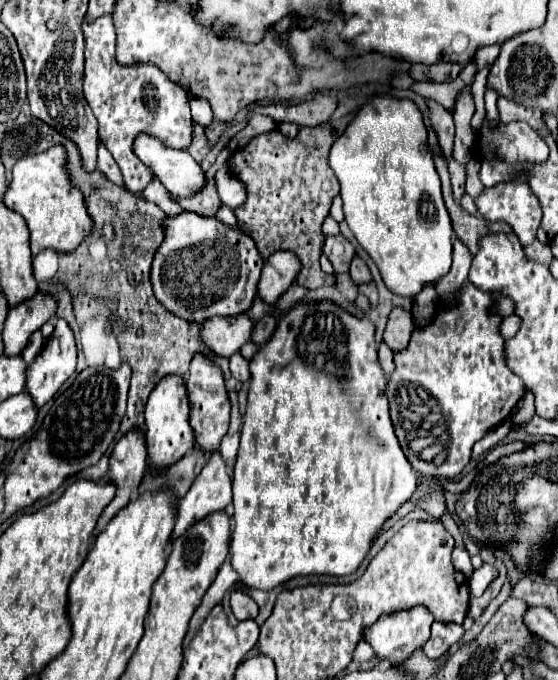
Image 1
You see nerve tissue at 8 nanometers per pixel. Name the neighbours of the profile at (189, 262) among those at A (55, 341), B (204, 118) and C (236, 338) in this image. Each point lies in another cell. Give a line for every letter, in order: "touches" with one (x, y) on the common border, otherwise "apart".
A: apart
B: apart
C: touches (222, 316)

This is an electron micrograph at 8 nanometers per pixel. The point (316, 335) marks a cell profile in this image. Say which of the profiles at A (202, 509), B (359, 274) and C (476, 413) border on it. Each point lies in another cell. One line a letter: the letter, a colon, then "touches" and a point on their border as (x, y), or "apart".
A: touches (232, 486)
B: apart
C: touches (395, 432)

